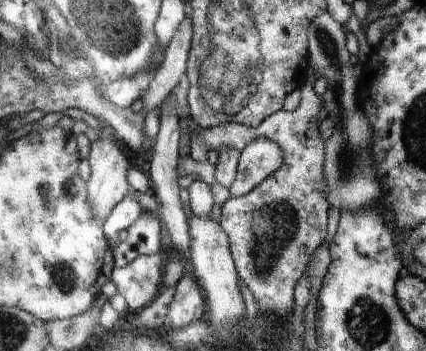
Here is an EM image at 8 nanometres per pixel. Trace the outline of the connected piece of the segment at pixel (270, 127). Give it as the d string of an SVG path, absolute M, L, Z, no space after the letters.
M310 72L303 85L302 100L295 111L279 110L266 117L258 127L229 122L207 129L193 126L191 139L195 136L202 138L207 149L218 151L222 145L233 146L240 153L248 143L254 139L264 137L274 141L283 152L283 165L272 175L268 175L262 183L254 187L250 193L237 198L231 197L222 207L220 225L230 238L231 253L238 267L240 281L244 281L250 289L260 314L286 315L294 307L294 289L306 265L310 263L310 253L322 243L326 235L326 219L328 219L328 201L326 199L326 183L324 183L324 143L318 133L318 113L320 113L320 99L314 92L314 72Z

